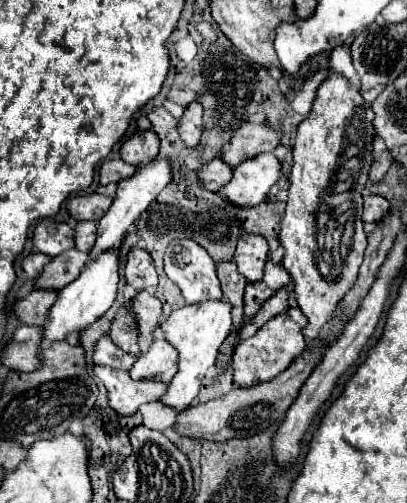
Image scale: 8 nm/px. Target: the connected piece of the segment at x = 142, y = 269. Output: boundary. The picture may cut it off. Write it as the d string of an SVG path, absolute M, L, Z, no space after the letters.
M134 246L128 252L128 262L126 262L126 282L136 288L138 292L158 284L158 274L154 268L154 260L152 256L144 250Z

